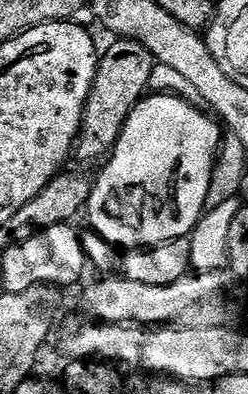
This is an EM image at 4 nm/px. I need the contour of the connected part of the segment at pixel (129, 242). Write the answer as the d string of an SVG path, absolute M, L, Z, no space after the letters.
M151 93L135 104L118 142L105 159L106 167L93 179L90 200L84 209L86 214L90 213L89 229L111 246L126 250L153 248L190 236L201 221L224 130L205 109L196 107L193 101L171 93Z

